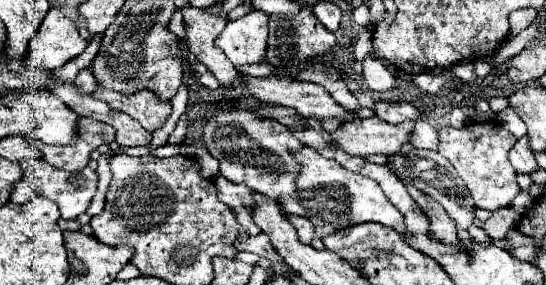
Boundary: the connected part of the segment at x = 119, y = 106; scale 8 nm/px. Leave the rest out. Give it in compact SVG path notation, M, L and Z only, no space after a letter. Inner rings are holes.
M96 86L96 92L92 96L98 98L98 100L104 100L114 110L130 114L148 132L154 132L154 130L162 128L166 118L172 112L170 102L164 102L164 100L156 98L156 94L152 94L148 90L142 90L140 94L132 94L132 96L122 96L118 92L104 90L104 86Z

